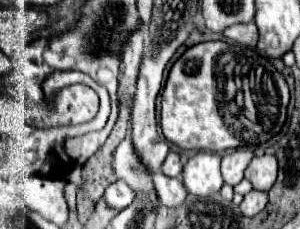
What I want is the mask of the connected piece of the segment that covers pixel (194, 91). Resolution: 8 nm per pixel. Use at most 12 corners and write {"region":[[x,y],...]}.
{"region":[[224,42],[172,66],[160,126],[184,150],[240,148],[218,110]]}

